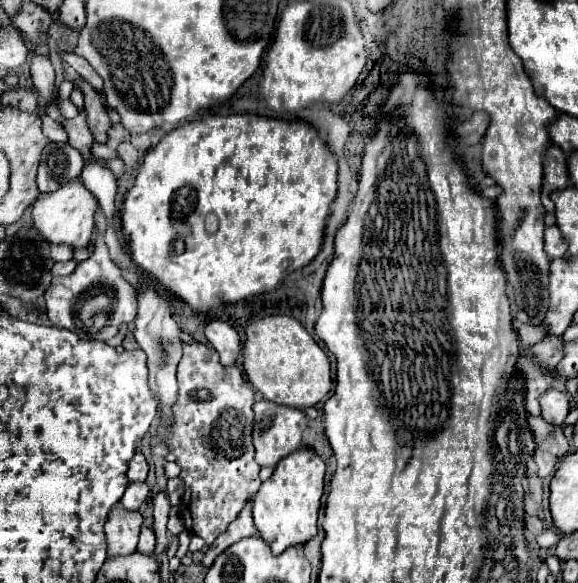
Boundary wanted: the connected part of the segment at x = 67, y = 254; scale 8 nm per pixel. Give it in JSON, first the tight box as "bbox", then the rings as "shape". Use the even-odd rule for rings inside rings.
{"bbox":[51,246,73,262],"shape":[[[53,246],[53,248],[51,248],[51,258],[53,258],[55,262],[71,260],[71,256],[73,256],[73,248],[69,248],[69,246]]]}

